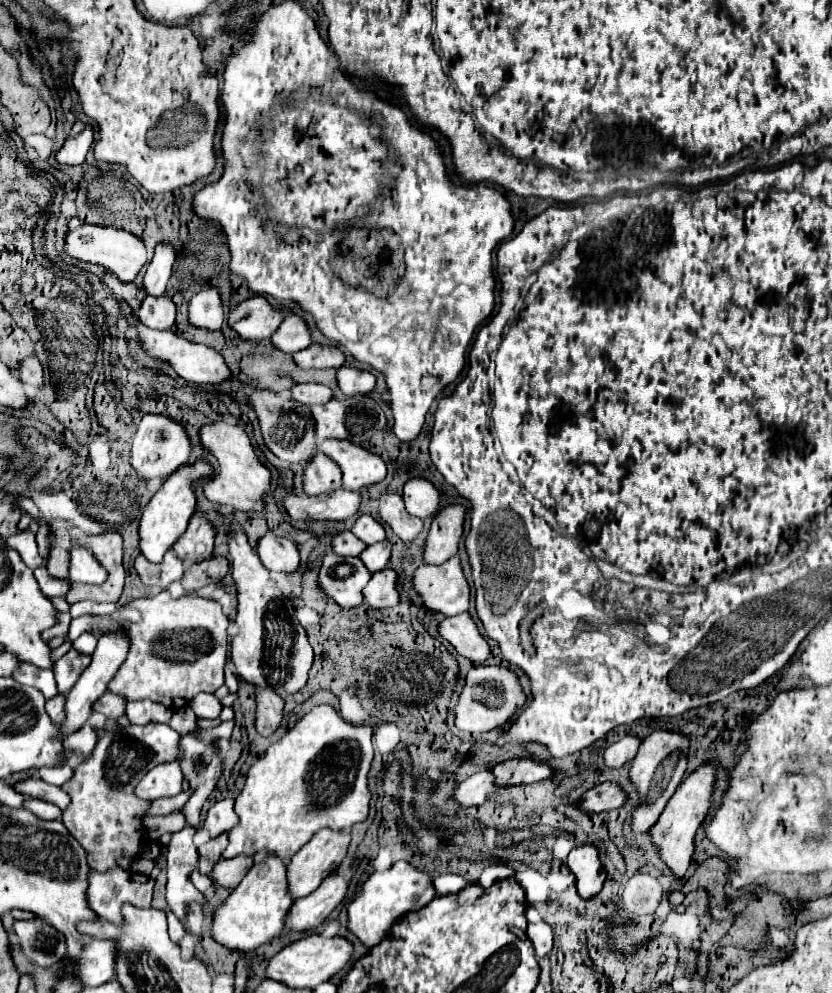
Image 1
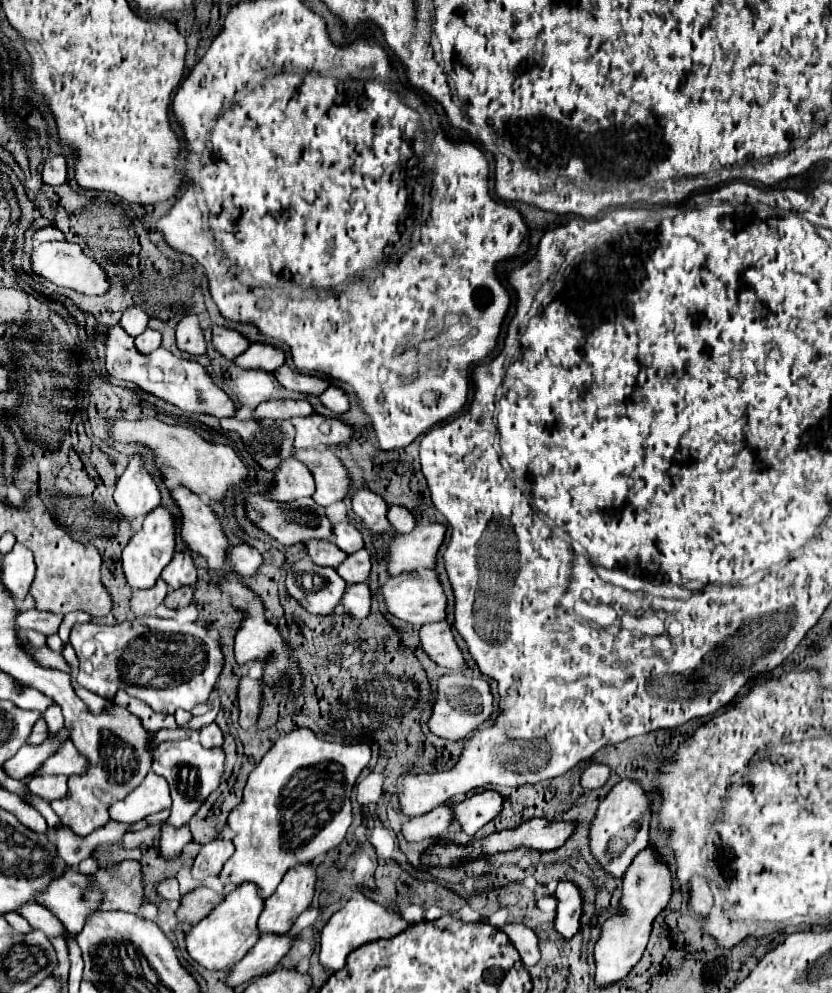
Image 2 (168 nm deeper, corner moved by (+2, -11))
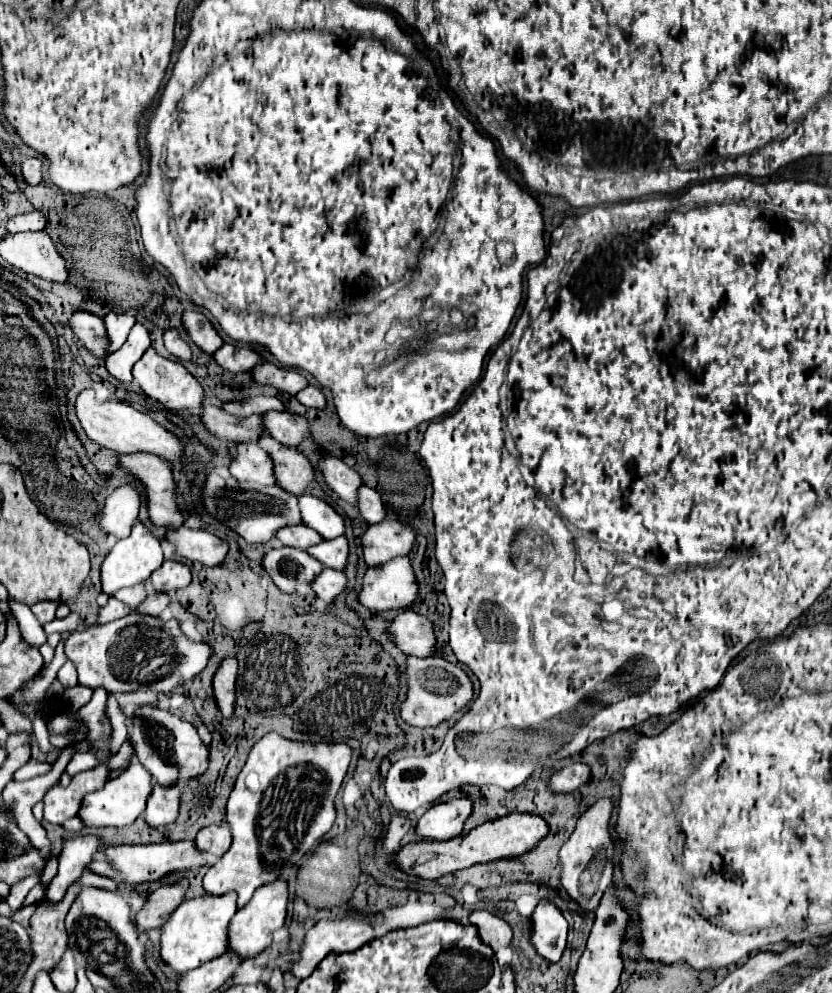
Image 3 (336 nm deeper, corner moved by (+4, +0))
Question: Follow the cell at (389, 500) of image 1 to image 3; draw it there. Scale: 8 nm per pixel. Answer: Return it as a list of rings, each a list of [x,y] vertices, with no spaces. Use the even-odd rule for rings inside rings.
[[[325,455],[319,469],[323,471],[329,487],[343,501],[347,501],[351,505],[357,505],[357,495],[359,495],[359,489],[363,487],[363,479],[355,469],[347,467],[339,457],[333,457],[333,455]]]

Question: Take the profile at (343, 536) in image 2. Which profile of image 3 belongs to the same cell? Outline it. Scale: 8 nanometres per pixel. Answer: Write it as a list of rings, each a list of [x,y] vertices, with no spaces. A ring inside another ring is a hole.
[[[307,493],[299,497],[299,509],[303,523],[315,529],[323,539],[335,539],[345,535],[345,519],[323,499]]]

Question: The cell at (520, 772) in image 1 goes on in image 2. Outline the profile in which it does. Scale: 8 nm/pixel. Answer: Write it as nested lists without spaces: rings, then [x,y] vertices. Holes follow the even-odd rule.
[[[481,792],[471,798],[465,798],[461,804],[453,806],[453,822],[459,824],[459,830],[467,836],[475,836],[489,820],[493,820],[503,808],[503,798],[497,792]]]

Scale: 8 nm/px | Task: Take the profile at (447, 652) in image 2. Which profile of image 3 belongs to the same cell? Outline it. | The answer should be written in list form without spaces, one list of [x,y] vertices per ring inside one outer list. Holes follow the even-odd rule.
[[[403,611],[401,615],[397,615],[389,631],[399,649],[407,655],[425,659],[435,653],[437,639],[433,633],[433,623],[415,611]]]

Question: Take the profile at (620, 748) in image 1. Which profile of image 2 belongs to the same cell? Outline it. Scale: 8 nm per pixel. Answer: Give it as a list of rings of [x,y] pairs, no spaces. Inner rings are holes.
[[[591,764],[581,774],[581,786],[587,790],[595,790],[601,788],[607,782],[607,778],[609,778],[609,768],[605,764]]]

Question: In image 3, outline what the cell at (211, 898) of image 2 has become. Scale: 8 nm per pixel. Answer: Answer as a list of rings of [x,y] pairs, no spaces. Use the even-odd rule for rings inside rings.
[[[181,879],[177,883],[167,883],[167,885],[161,885],[159,889],[155,889],[149,895],[147,905],[135,915],[137,927],[153,929],[153,927],[161,927],[163,923],[167,923],[169,915],[183,903],[187,889],[189,889],[187,879]]]

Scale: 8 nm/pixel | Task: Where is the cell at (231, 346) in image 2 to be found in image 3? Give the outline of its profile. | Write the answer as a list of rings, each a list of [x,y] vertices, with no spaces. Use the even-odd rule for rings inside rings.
[[[185,311],[183,313],[183,323],[191,335],[191,339],[207,353],[215,353],[221,345],[223,339],[215,331],[213,323],[199,311]]]

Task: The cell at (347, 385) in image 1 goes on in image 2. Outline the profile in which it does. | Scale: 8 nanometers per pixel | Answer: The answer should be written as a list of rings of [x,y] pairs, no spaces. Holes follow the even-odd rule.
[[[329,386],[321,396],[319,396],[321,404],[325,408],[329,408],[331,412],[335,414],[343,414],[349,410],[349,398],[347,394],[341,390],[341,388],[335,388],[335,386]]]

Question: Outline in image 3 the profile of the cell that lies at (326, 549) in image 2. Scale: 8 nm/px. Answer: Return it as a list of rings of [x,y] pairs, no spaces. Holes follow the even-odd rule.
[[[293,525],[287,529],[279,529],[279,533],[275,537],[283,545],[299,547],[299,549],[309,549],[309,547],[317,545],[319,541],[323,541],[323,537],[319,533],[315,533],[315,529],[309,529],[307,525]]]

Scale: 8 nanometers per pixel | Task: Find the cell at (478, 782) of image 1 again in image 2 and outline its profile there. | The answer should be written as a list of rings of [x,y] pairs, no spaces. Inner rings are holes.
[[[437,806],[435,810],[421,814],[417,818],[411,818],[403,822],[401,834],[407,842],[421,842],[425,838],[441,836],[451,824],[451,806]]]

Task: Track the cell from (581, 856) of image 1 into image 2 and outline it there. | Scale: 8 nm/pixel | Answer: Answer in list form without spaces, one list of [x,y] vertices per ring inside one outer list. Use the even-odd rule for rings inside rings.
[[[559,882],[555,890],[557,898],[557,914],[555,914],[555,930],[565,940],[571,940],[579,930],[579,918],[581,918],[581,896],[579,888],[573,882]]]

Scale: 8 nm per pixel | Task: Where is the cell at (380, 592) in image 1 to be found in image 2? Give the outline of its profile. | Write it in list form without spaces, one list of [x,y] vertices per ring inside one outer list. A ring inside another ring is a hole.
[[[349,584],[345,588],[345,596],[341,600],[345,614],[353,618],[367,618],[369,616],[369,606],[371,606],[371,592],[367,584]]]

